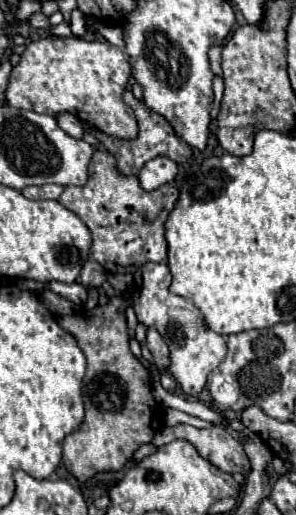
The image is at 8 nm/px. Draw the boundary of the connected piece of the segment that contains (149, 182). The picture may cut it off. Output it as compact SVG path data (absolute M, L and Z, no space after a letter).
M158 156L144 164L138 178L140 178L140 184L144 190L156 190L158 186L172 182L176 178L176 172L178 172L178 166L170 158Z

